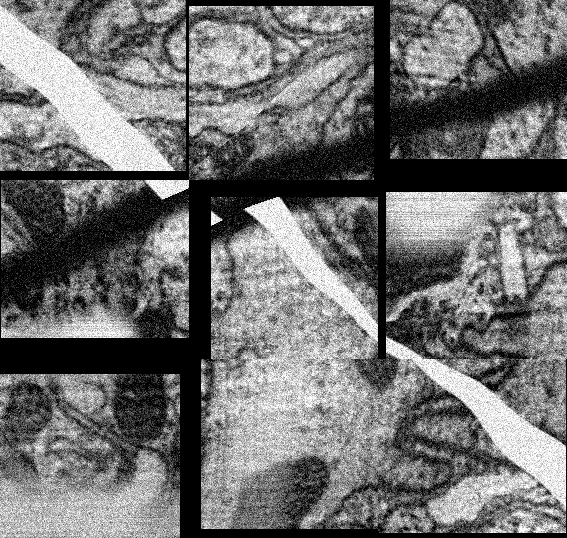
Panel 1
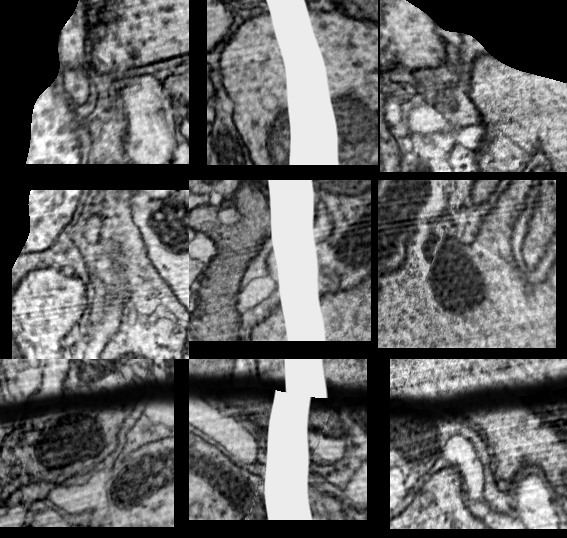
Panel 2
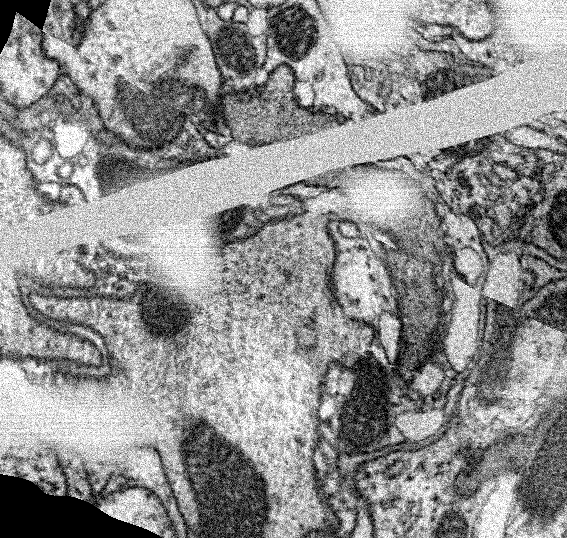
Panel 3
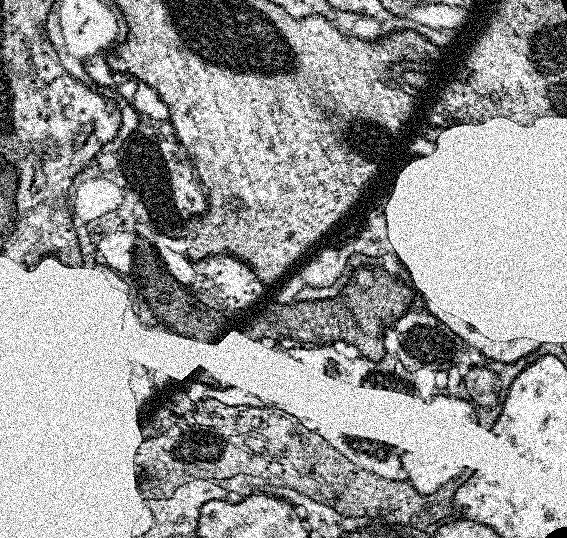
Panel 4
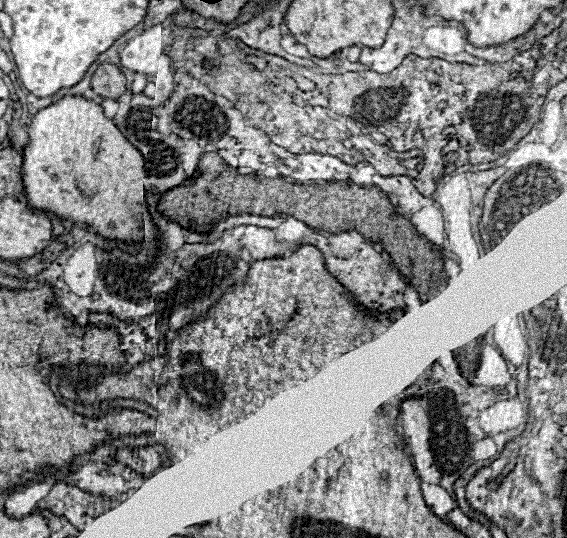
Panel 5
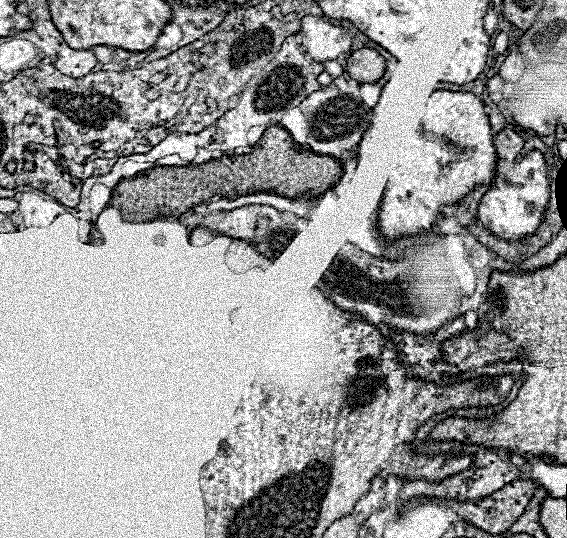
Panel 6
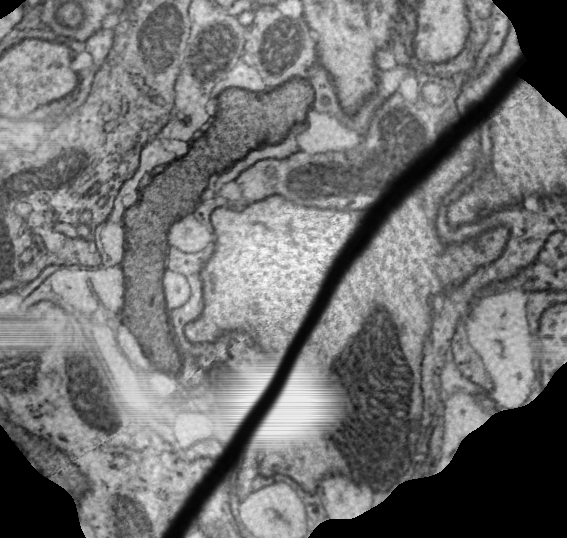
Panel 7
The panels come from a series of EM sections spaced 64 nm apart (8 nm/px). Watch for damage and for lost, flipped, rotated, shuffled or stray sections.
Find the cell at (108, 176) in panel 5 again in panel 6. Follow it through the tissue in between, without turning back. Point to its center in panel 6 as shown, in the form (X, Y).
(446, 149)

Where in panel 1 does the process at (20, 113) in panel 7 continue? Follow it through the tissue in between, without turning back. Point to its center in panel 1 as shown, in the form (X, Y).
(228, 55)

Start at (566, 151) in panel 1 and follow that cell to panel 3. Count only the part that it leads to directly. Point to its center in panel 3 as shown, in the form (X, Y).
(15, 56)

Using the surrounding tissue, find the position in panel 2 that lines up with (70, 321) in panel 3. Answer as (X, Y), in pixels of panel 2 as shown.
(515, 206)

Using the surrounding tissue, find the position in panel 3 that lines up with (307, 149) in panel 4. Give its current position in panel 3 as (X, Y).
(216, 328)

